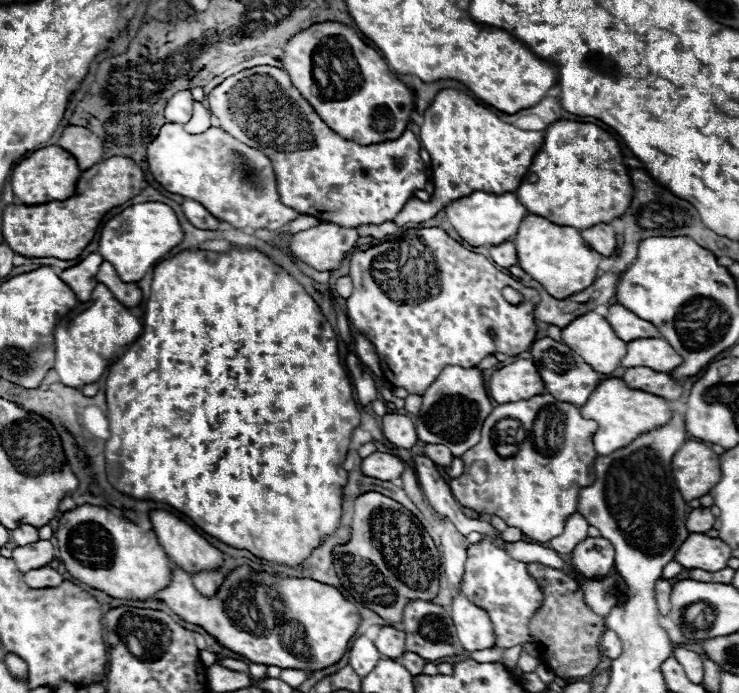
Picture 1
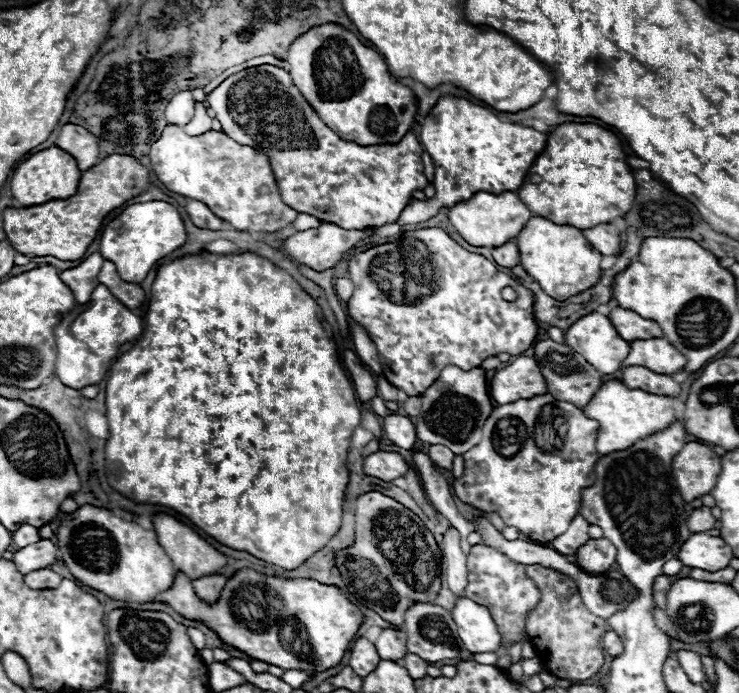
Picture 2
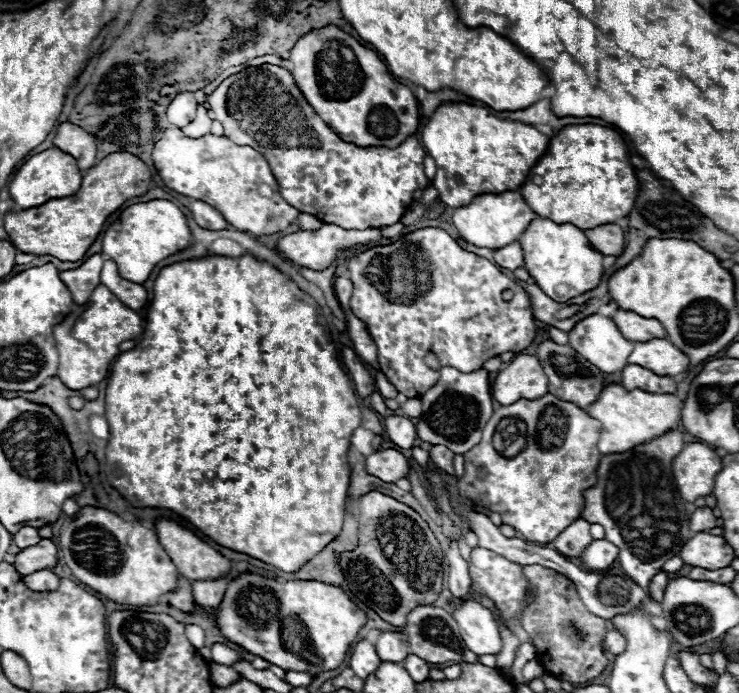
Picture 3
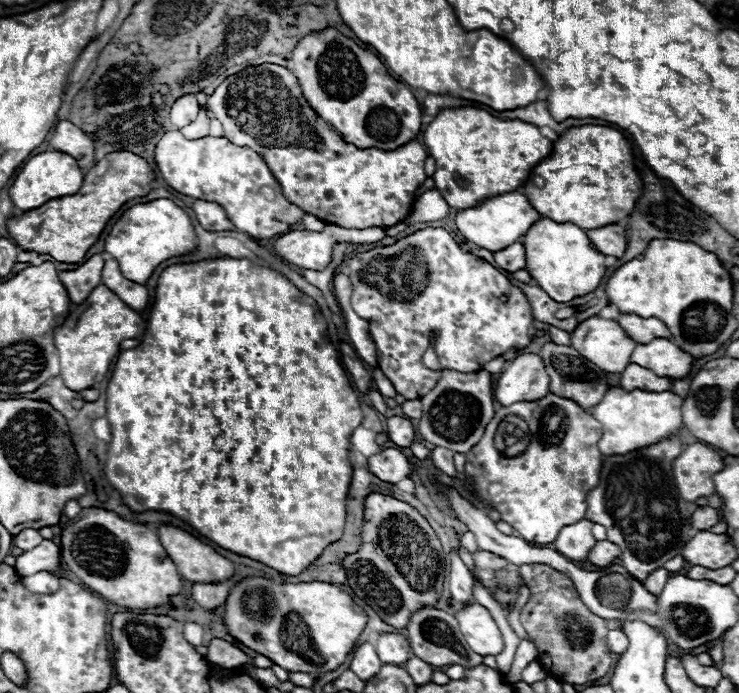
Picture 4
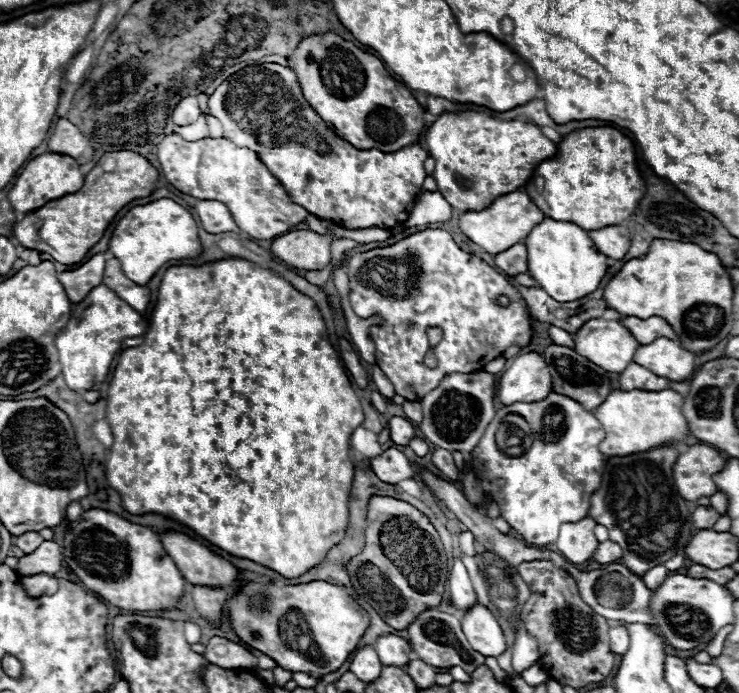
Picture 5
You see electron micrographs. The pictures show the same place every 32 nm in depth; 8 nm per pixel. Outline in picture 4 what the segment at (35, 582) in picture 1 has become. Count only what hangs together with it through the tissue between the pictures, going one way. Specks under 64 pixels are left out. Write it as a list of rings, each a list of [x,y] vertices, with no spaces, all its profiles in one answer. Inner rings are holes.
[[[36,572],[32,576],[24,576],[24,586],[34,594],[50,594],[58,590],[58,576],[52,572]]]

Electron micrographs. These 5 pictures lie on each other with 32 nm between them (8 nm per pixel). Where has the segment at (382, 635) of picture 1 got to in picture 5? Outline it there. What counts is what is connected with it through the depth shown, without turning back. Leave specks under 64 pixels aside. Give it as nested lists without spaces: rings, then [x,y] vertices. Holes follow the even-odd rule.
[[[396,634],[380,636],[376,640],[374,648],[376,648],[376,654],[380,656],[382,664],[396,664],[398,668],[404,668],[412,656],[410,642],[402,636],[396,636]]]

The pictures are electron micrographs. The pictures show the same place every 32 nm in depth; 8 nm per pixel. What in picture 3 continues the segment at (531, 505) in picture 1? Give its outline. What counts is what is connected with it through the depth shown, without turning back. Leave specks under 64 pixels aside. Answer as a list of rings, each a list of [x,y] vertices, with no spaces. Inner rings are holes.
[[[552,394],[500,406],[482,428],[480,444],[464,454],[466,472],[456,482],[458,496],[490,512],[498,512],[502,522],[514,526],[528,542],[548,544],[580,516],[584,508],[582,492],[596,484],[596,466],[602,458],[596,448],[598,438],[598,420],[590,418],[576,404],[558,400]],[[530,414],[538,414],[538,418],[530,422]],[[510,416],[524,420],[534,432],[520,454],[504,458],[492,448],[492,439],[500,420]]]

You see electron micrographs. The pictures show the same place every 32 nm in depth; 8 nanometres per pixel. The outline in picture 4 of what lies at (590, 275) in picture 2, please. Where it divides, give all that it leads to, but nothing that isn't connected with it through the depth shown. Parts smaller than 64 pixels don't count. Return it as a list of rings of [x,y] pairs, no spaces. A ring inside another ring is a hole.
[[[550,218],[536,220],[530,230],[520,238],[526,250],[526,270],[538,282],[538,286],[556,302],[568,302],[576,296],[584,296],[584,292],[592,292],[598,288],[606,266],[604,254],[600,254],[586,232],[570,222],[554,222]]]

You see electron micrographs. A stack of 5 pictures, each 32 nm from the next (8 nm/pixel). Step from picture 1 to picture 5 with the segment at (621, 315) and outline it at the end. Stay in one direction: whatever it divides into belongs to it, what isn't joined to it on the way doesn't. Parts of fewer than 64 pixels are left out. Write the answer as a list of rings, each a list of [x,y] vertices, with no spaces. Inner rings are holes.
[[[626,316],[626,318],[620,318],[620,324],[624,328],[628,328],[628,332],[640,342],[640,344],[650,344],[652,340],[664,336],[664,338],[670,338],[670,340],[676,340],[676,334],[672,332],[672,328],[658,316],[652,316],[652,318],[636,318],[636,316]]]

